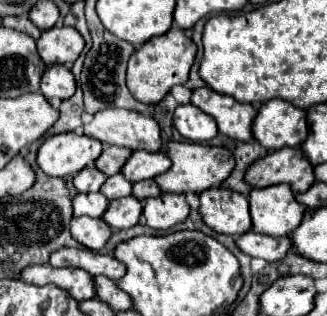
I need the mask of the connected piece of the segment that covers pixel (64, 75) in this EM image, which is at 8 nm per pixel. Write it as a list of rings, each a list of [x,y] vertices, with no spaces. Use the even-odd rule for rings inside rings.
[[[51,64],[43,78],[41,78],[41,94],[51,100],[51,98],[71,98],[75,94],[75,78],[71,70],[63,64]]]

